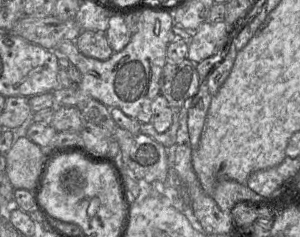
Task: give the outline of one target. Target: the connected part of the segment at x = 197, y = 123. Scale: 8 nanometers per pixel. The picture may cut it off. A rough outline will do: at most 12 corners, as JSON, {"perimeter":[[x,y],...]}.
{"perimeter":[[205,80],[181,107],[192,152],[199,143],[212,96]]}

